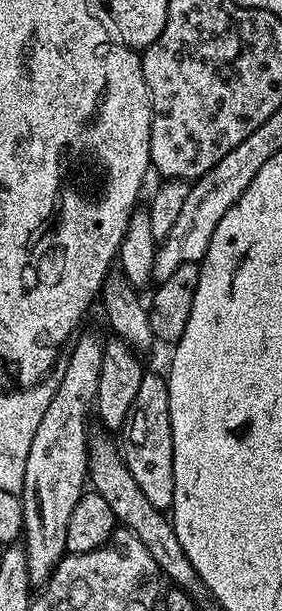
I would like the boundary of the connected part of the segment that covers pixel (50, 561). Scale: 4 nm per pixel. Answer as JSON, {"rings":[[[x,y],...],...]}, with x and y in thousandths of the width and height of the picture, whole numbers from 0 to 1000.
{"rings":[[[280,548],[245,571],[248,584],[230,584],[227,619],[184,650],[156,684],[117,712],[113,733],[99,745],[89,768],[85,792],[74,805],[78,833],[85,835],[85,895],[99,913],[99,946],[110,957],[145,959],[177,951],[177,941],[199,926],[238,908],[234,882],[241,881],[241,848],[255,848],[255,835],[270,835],[270,822],[298,810],[312,792],[312,768],[319,764],[319,728],[305,686],[323,686],[326,669],[348,651],[348,627],[355,625],[355,592],[369,592],[369,556],[348,550]]]}

